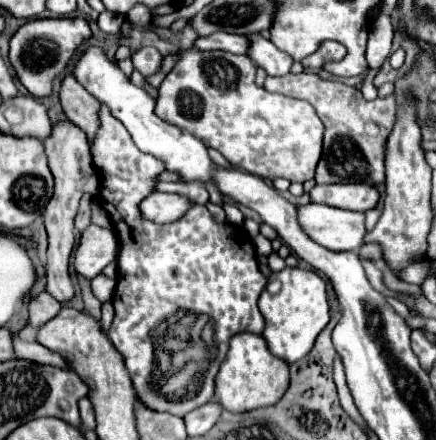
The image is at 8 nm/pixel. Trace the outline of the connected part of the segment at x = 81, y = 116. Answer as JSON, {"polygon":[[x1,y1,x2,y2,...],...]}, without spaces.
{"polygon":[[72,74,64,76,58,96,60,96,60,104,66,118,76,126,80,126,92,140,96,134,94,130,98,130,100,126,100,120,98,120,100,102,94,96,90,96,88,90]]}

